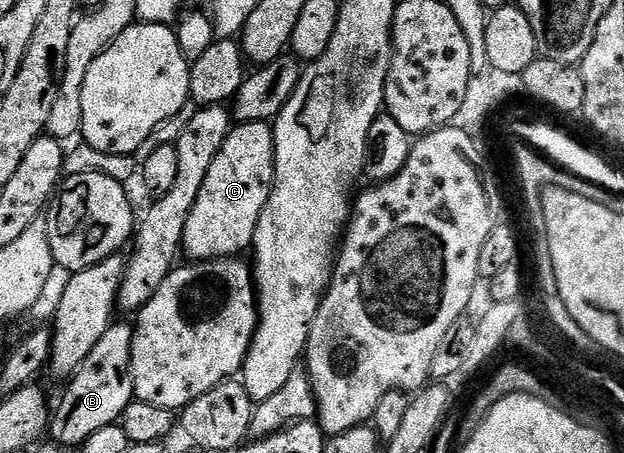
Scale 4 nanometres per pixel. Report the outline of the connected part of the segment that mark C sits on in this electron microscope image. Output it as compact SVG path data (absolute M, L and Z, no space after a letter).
M241 123L228 132L228 139L214 157L206 181L186 221L183 254L189 260L226 259L253 246L256 226L276 181L276 146L268 123Z

